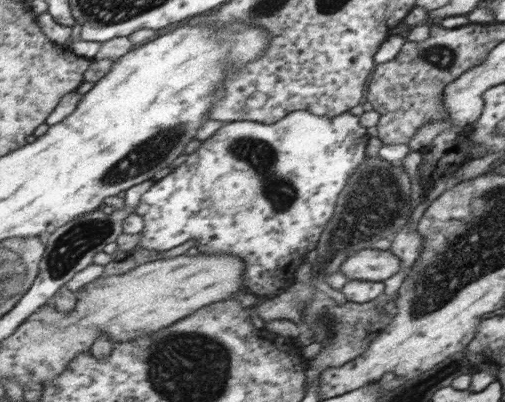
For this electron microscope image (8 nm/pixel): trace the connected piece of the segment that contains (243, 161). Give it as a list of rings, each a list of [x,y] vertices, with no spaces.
[[[298,110],[288,114],[283,121],[271,123],[253,122],[239,120],[226,123],[211,138],[208,138],[199,145],[197,150],[187,156],[187,160],[176,167],[171,173],[156,181],[149,192],[146,192],[140,200],[137,214],[144,220],[143,235],[140,244],[143,248],[156,251],[165,251],[181,246],[189,240],[195,240],[195,246],[205,254],[232,254],[239,255],[246,260],[246,271],[244,274],[245,291],[253,292],[263,299],[273,299],[287,291],[293,283],[293,276],[303,264],[303,260],[311,250],[318,248],[320,238],[325,227],[332,221],[335,214],[336,202],[349,175],[356,169],[356,166],[363,161],[363,148],[367,142],[365,128],[359,121],[358,116],[350,113],[341,113],[333,118],[325,115],[317,115],[308,110]]]

